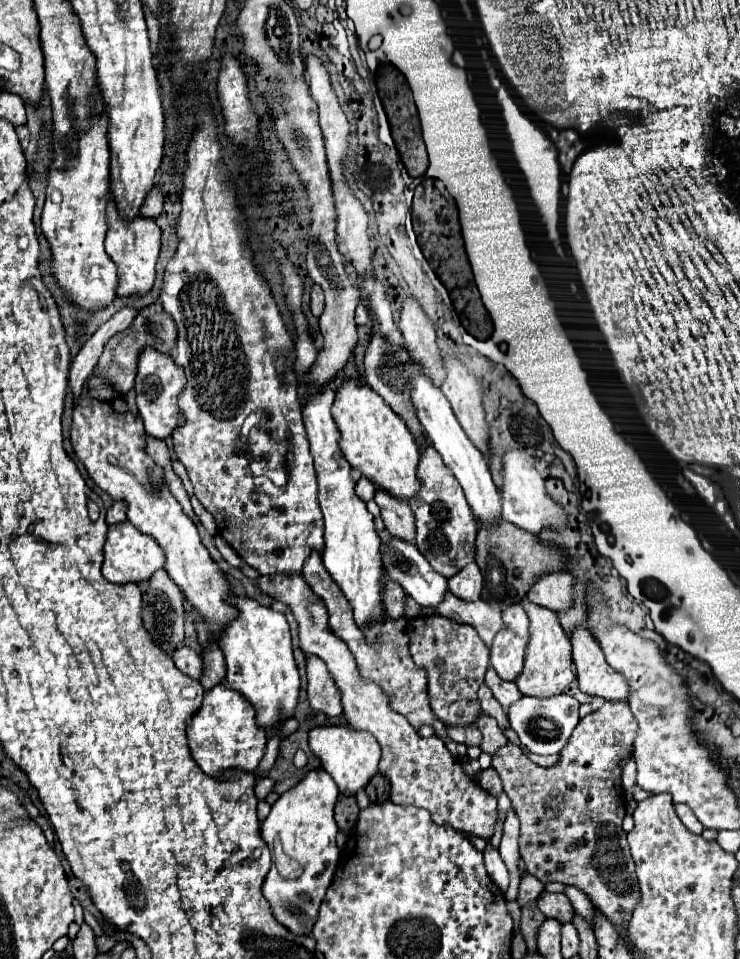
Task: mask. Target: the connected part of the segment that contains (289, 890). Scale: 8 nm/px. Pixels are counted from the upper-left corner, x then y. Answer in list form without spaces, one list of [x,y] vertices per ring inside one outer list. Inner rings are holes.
[[[323,769],[309,771],[299,785],[279,797],[259,829],[269,849],[275,849],[279,845],[287,857],[295,859],[301,865],[301,875],[297,879],[285,879],[279,875],[277,867],[273,867],[261,887],[277,923],[287,927],[295,935],[311,935],[311,929],[317,921],[319,905],[337,869],[339,847],[335,843],[337,823],[333,819],[337,797],[337,785]]]

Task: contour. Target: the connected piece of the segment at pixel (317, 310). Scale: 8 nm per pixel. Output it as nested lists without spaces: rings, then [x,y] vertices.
[[[313,285],[311,289],[311,313],[319,317],[323,313],[323,291],[319,285]]]

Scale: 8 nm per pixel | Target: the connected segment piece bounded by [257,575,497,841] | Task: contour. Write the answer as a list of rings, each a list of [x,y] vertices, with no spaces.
[[[279,575],[279,577],[259,577],[257,579],[263,593],[271,595],[277,601],[287,603],[293,609],[293,615],[299,623],[299,641],[301,649],[307,655],[317,655],[327,663],[329,673],[333,675],[337,687],[341,687],[343,715],[347,717],[353,729],[369,731],[381,745],[379,773],[391,781],[391,801],[397,805],[417,805],[427,809],[435,823],[451,825],[453,829],[477,835],[489,841],[495,833],[497,823],[497,797],[481,789],[471,777],[465,775],[461,761],[453,759],[449,749],[439,737],[421,737],[409,721],[389,707],[387,695],[377,687],[377,683],[363,679],[357,671],[355,659],[345,641],[335,637],[327,625],[327,609],[313,595],[301,575]]]

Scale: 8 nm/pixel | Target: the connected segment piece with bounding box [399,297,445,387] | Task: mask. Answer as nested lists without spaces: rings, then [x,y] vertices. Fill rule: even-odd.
[[[413,297],[403,299],[403,313],[399,329],[413,359],[425,367],[425,375],[433,379],[435,387],[445,381],[445,367],[441,367],[441,351],[435,343],[435,327]]]

